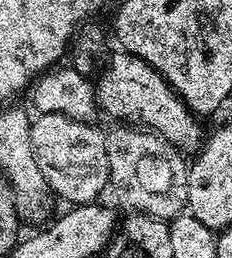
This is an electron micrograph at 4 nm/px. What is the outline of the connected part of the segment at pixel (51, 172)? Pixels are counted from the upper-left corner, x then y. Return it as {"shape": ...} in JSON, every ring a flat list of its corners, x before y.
{"shape":[[41,113,31,122,31,142,33,156,37,158,37,168,45,175,45,183,57,195,68,210,88,209,105,205,116,200,114,189,108,187,109,155,107,154,107,133,98,129,98,124,89,121,69,119,60,113]]}

